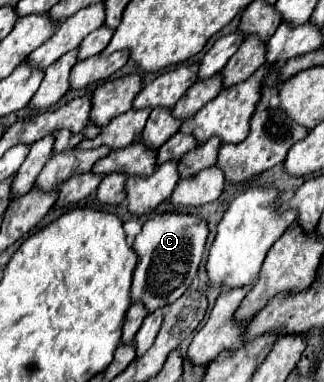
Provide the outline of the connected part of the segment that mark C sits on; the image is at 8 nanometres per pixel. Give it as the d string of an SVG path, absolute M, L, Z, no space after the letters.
M160 212L148 218L142 232L134 240L134 250L140 258L134 280L132 280L132 300L142 300L148 312L168 306L178 300L194 282L198 266L204 256L204 246L208 240L208 226L198 214L188 212Z

